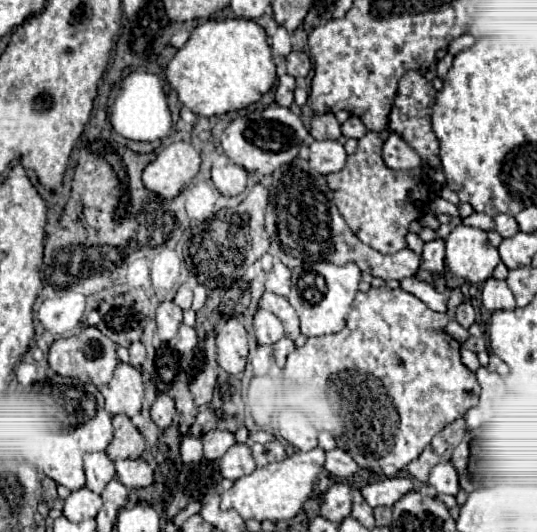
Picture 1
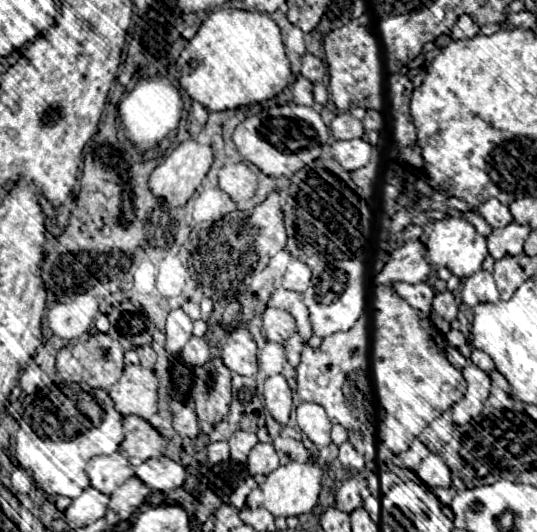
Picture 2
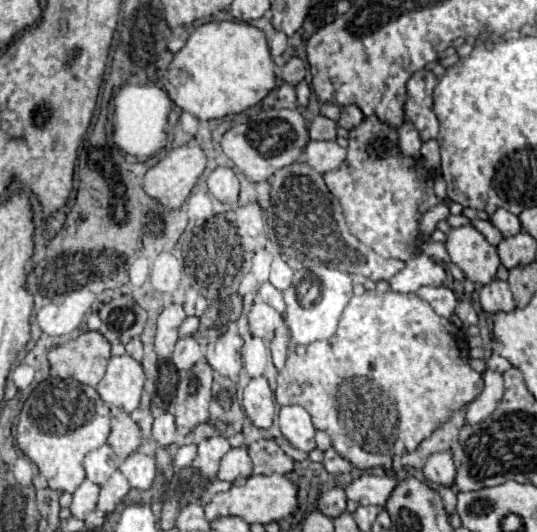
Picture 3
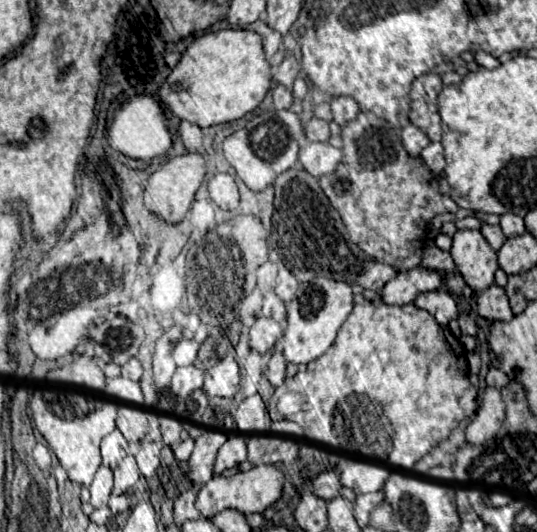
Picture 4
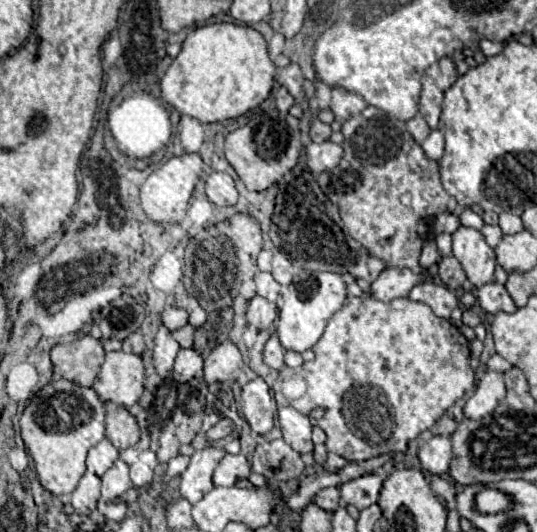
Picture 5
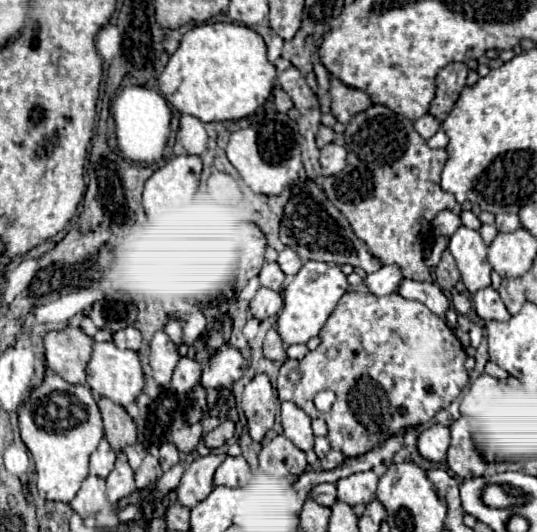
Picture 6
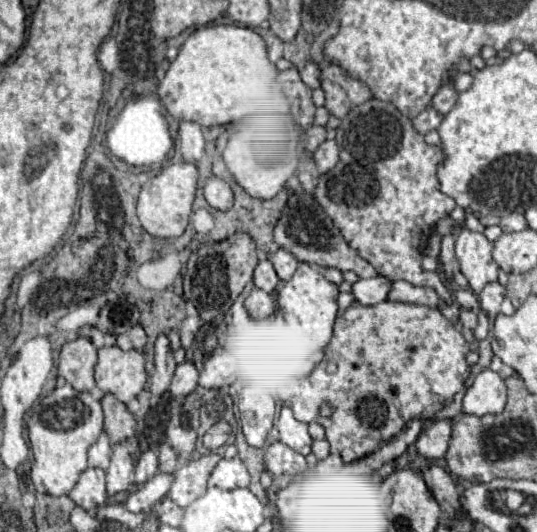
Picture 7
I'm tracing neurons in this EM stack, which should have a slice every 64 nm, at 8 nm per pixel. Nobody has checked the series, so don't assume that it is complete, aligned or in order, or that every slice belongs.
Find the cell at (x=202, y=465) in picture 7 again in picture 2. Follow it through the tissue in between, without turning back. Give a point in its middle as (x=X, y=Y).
(x=243, y=441)

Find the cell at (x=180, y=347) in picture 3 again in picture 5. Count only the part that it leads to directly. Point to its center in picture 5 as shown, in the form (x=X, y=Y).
(x=190, y=363)

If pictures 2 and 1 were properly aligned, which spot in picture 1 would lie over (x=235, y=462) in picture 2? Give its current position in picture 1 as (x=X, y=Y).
(x=205, y=465)

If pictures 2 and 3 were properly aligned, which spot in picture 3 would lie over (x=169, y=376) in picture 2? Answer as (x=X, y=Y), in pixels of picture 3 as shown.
(x=155, y=371)

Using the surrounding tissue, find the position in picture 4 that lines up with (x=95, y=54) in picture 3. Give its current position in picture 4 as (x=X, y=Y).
(x=91, y=65)

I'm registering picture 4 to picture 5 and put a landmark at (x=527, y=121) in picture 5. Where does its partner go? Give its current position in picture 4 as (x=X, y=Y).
(x=531, y=131)

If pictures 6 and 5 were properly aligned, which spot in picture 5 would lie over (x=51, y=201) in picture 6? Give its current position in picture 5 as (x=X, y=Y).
(x=45, y=205)

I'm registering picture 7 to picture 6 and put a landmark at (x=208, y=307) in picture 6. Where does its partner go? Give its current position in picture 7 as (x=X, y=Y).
(x=206, y=306)

